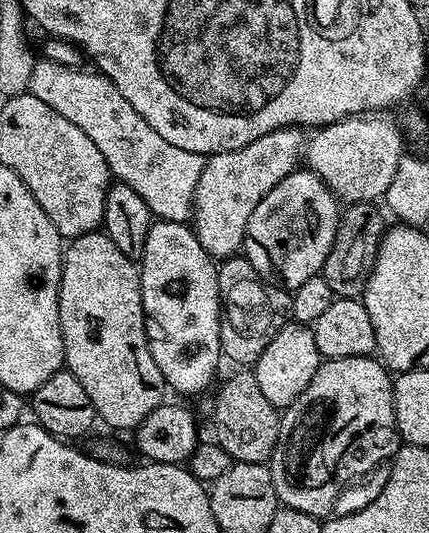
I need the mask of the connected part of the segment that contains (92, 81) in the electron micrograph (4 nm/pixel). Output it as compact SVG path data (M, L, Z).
M45 58L37 59L27 91L84 131L104 155L111 175L119 183L131 186L149 206L151 215L157 219L187 223L205 157L165 141L137 114L110 79L102 73L86 71L84 68L62 66Z

